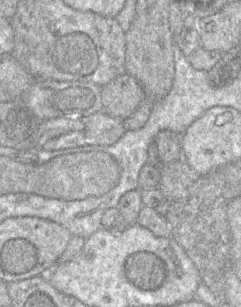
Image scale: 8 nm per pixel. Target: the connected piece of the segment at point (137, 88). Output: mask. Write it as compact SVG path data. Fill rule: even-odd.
M127 73L102 86L103 111L120 119L129 117L145 98L140 83Z

